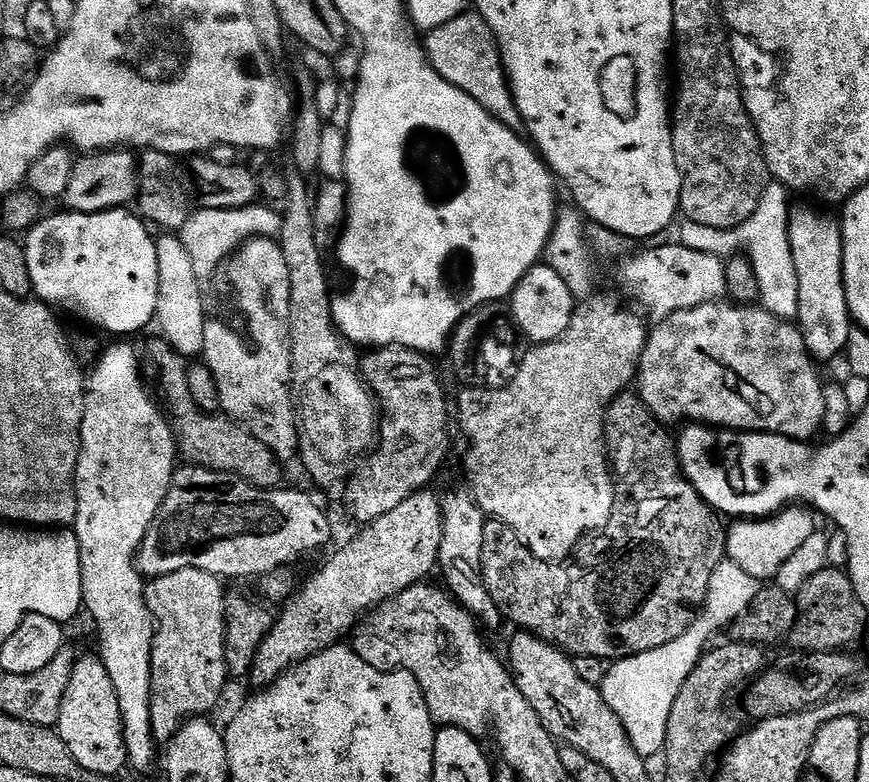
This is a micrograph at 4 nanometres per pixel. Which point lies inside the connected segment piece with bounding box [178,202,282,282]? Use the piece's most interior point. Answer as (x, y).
(211, 236)

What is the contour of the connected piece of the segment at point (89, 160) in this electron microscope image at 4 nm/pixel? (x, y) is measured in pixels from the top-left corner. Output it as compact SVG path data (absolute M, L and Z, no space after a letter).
M105 150L103 152L89 152L81 155L74 166L74 174L70 174L70 186L66 186L66 194L62 197L62 204L69 212L94 214L95 212L112 212L115 208L124 208L137 199L140 190L140 165L138 156L132 150Z

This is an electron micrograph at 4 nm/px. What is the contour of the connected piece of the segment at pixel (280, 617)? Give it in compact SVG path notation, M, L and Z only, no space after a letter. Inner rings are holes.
M432 490L416 492L402 506L394 506L390 514L382 514L382 518L371 520L363 525L360 533L349 542L345 548L340 548L300 589L293 591L288 597L284 608L275 617L272 629L266 634L262 646L252 663L250 680L263 690L273 684L284 673L295 668L304 660L318 654L327 648L341 643L344 635L369 613L385 604L387 600L394 600L401 596L407 588L429 579L431 572L435 573L440 559L442 546L442 514L440 513L441 497L435 496Z

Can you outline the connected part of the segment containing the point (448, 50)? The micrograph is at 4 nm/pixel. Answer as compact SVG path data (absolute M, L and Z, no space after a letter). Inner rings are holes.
M449 26L447 28L435 28L426 40L426 55L432 65L446 78L446 82L456 84L478 106L486 109L491 116L498 118L510 130L518 133L525 131L526 125L522 114L518 114L518 106L512 97L512 88L508 85L508 76L504 72L504 66L500 58L500 49L496 47L496 39L492 37L492 31L486 26L480 28L460 28L461 26Z

